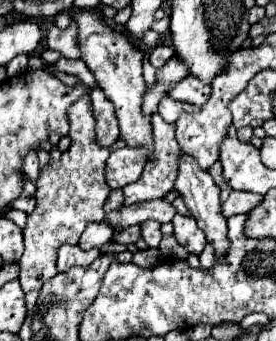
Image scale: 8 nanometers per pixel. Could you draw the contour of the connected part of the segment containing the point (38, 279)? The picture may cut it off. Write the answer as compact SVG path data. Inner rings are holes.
M83 95L77 99L69 111L69 137L71 147L63 153L59 161L45 165L39 171L37 179L37 207L27 215L27 225L23 227L25 237L25 253L19 259L21 273L19 281L23 291L39 289L47 279L57 275L55 257L57 249L63 243L77 243L85 227L93 221L105 219L105 199L109 195L109 185L105 183L105 163L109 157L109 149L101 147L95 141L95 117L91 97Z

